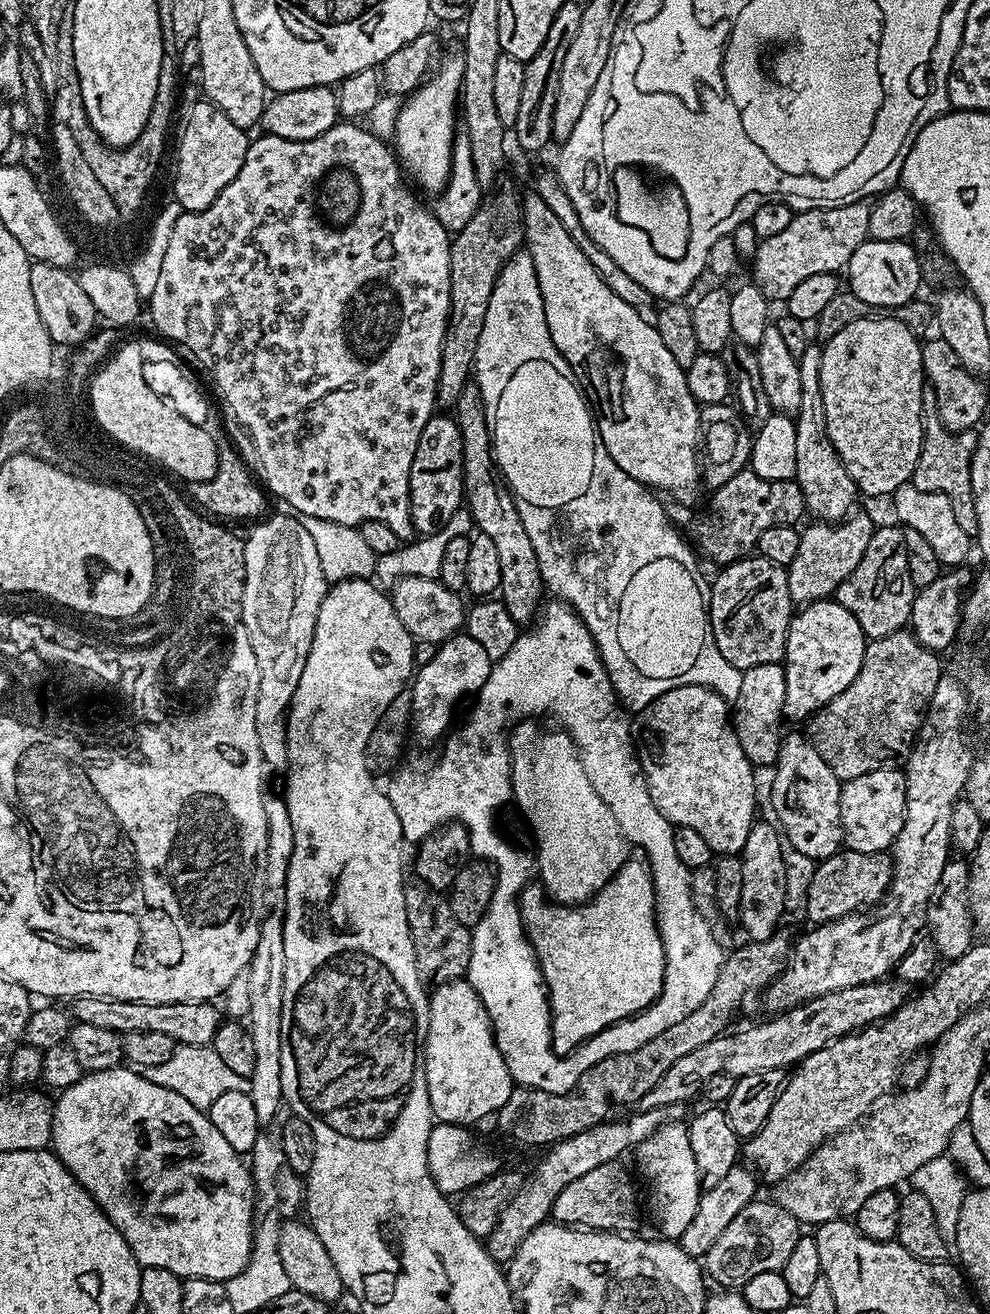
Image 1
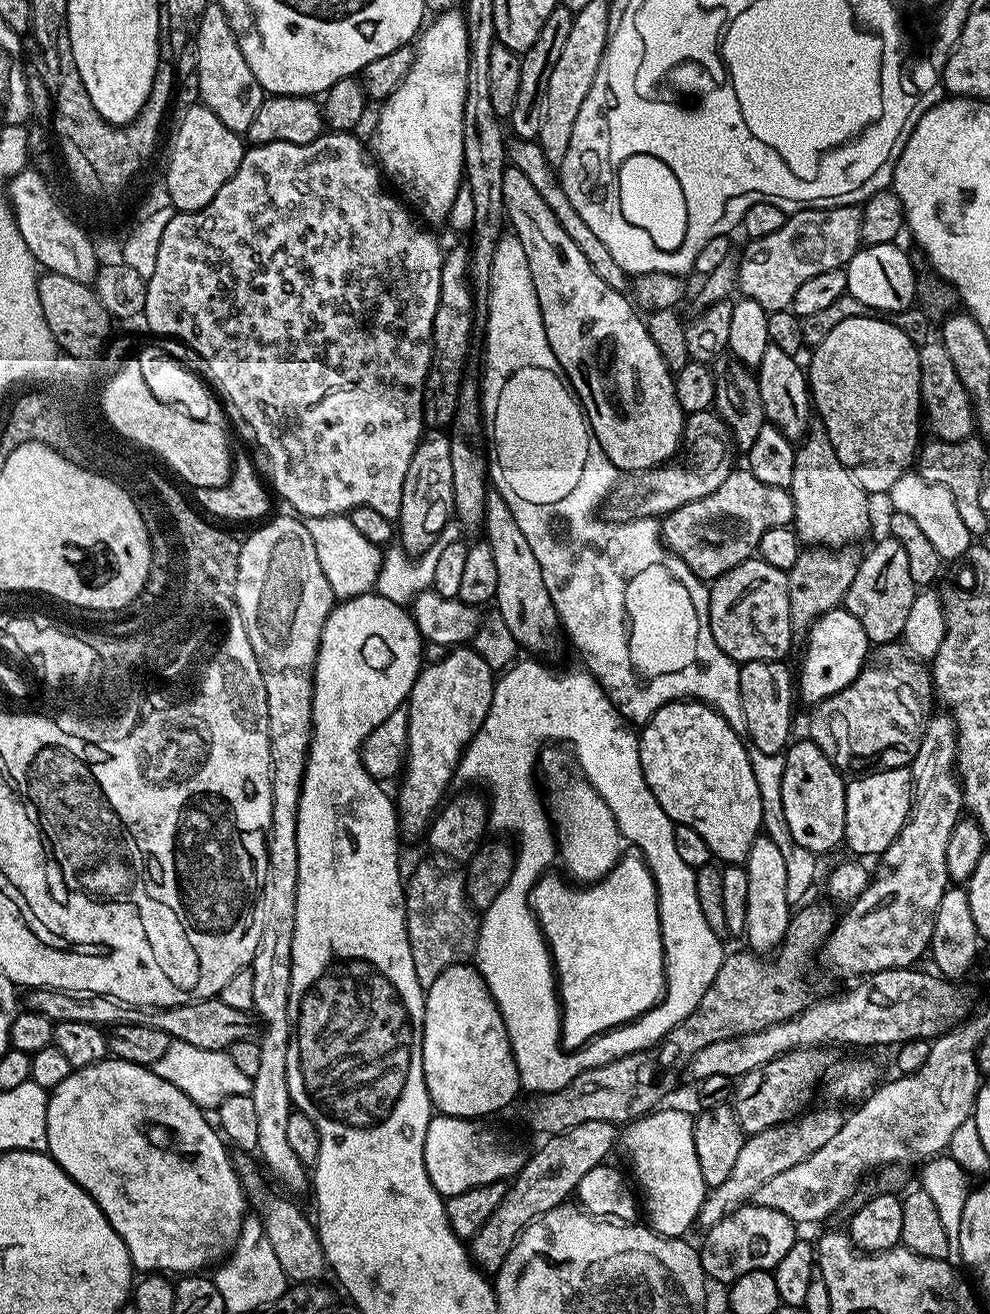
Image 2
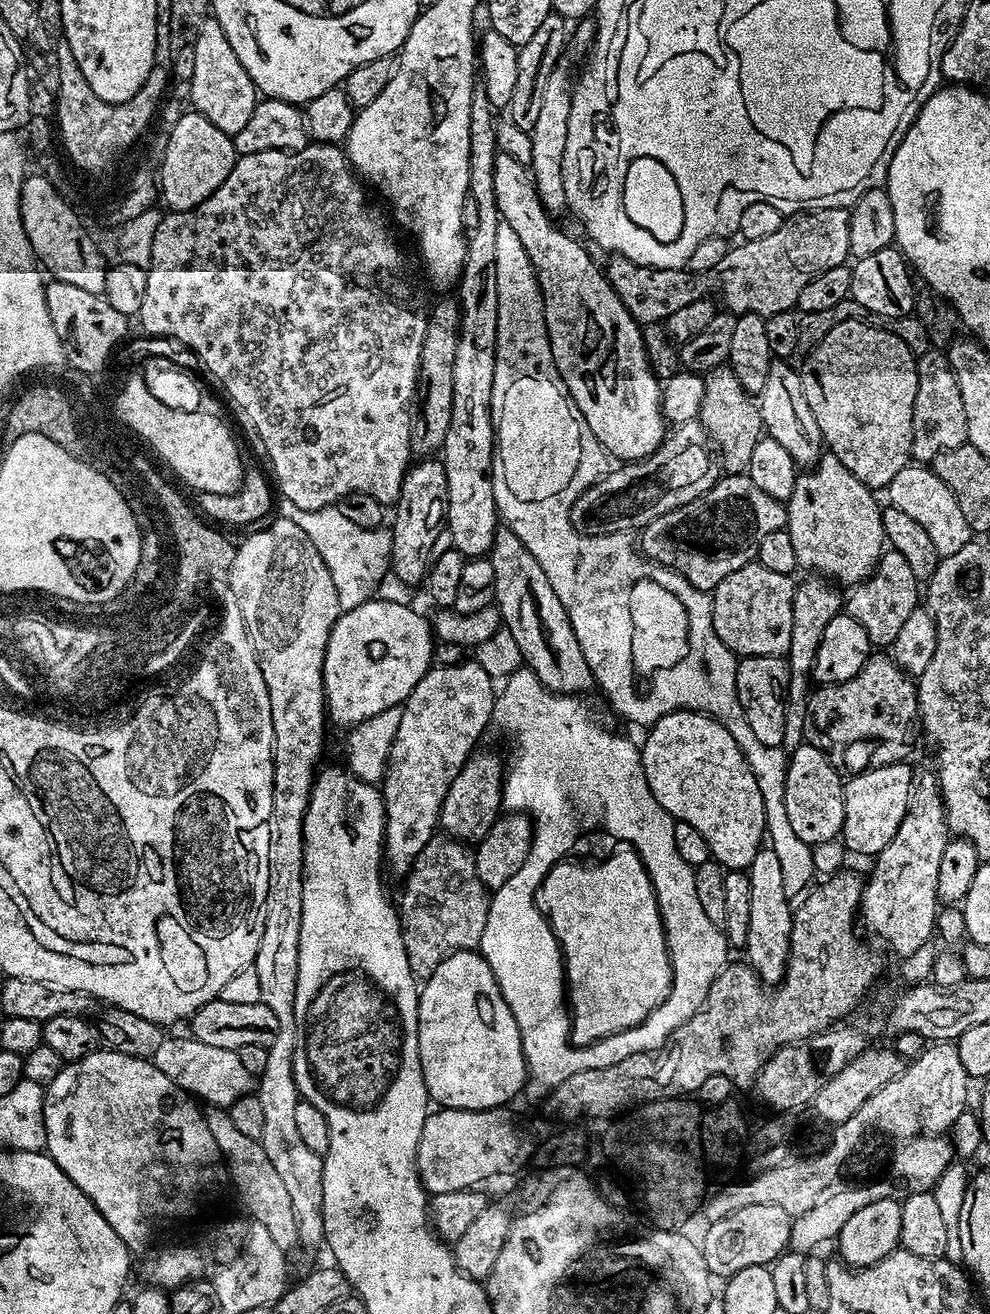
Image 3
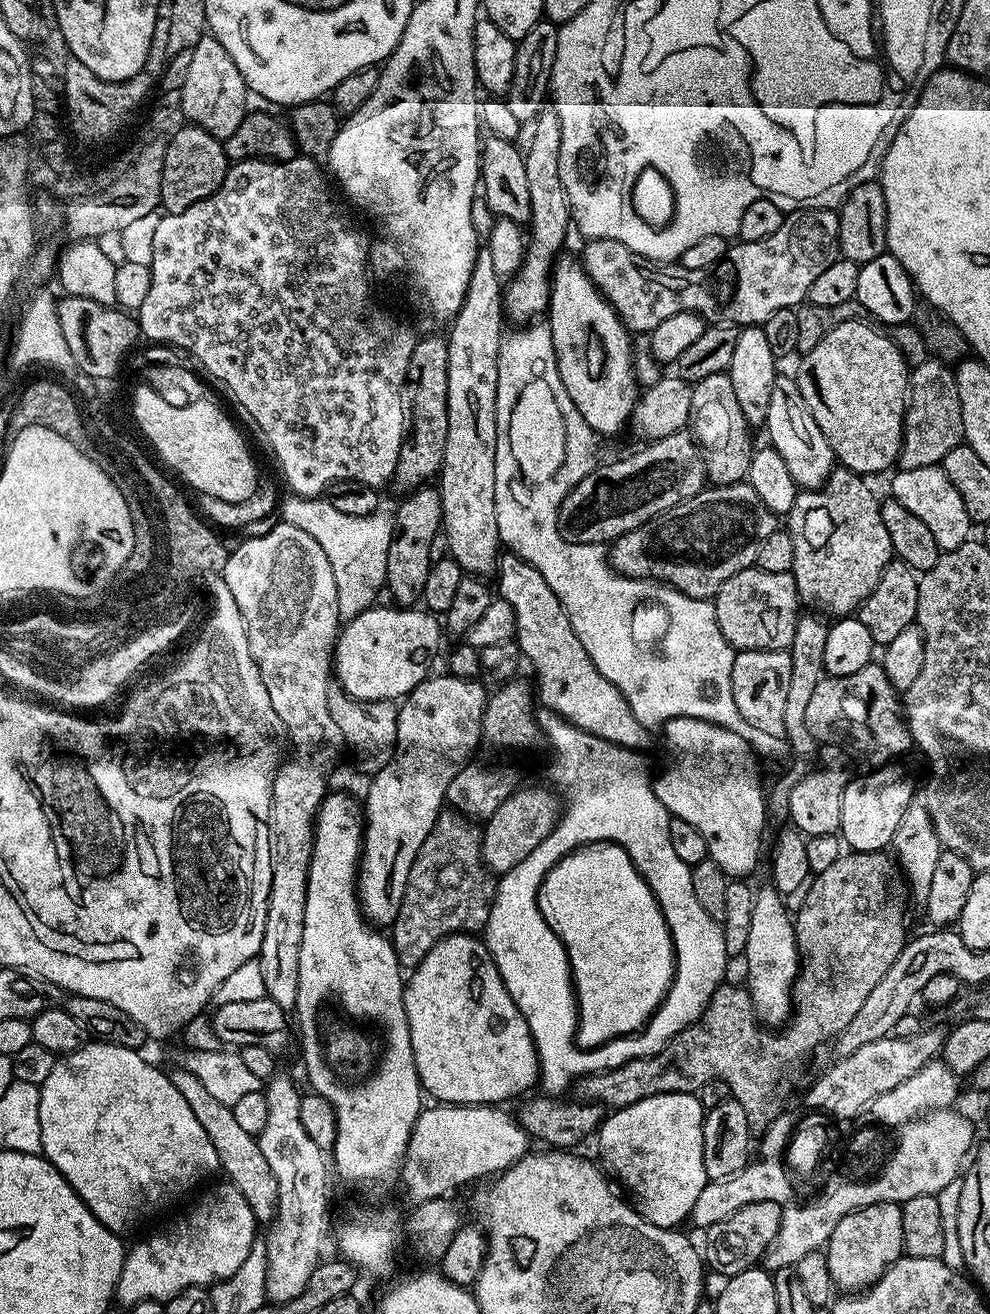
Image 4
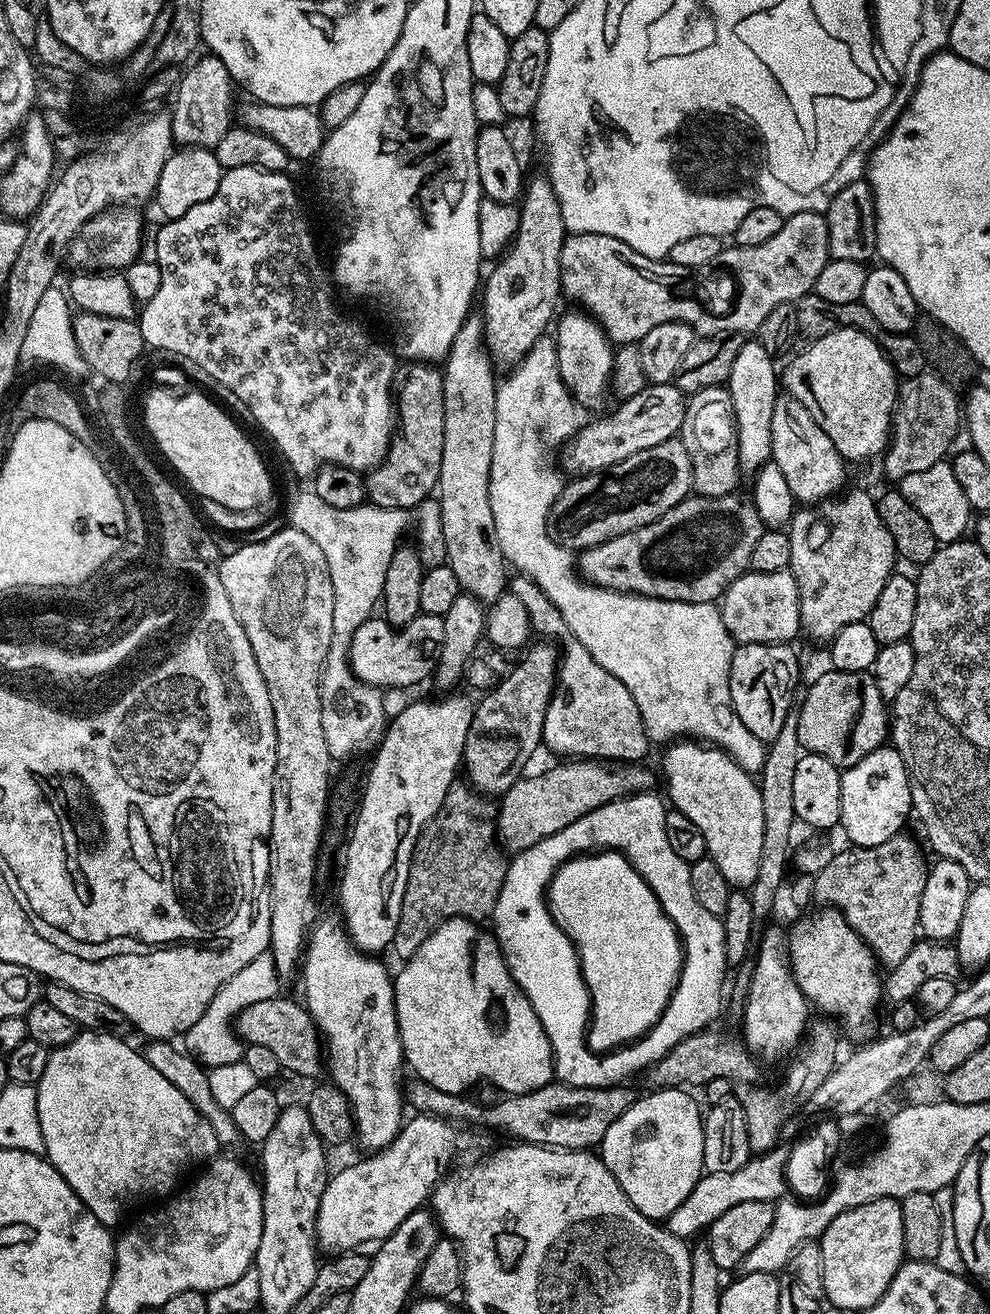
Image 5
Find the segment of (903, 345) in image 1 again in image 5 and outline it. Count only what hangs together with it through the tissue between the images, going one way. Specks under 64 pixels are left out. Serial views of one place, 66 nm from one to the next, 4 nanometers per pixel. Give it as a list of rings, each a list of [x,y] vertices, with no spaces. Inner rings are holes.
[[[839,328],[830,334],[826,334],[822,338],[811,341],[788,365],[782,368],[782,388],[789,396],[793,396],[798,402],[802,402],[802,406],[806,406],[806,410],[810,410],[810,418],[814,418],[814,422],[818,422],[818,426],[822,426],[822,434],[826,434],[826,438],[830,438],[830,442],[834,442],[834,446],[838,450],[838,454],[844,457],[845,461],[852,460],[868,460],[871,456],[879,457],[884,449],[888,447],[890,433],[892,431],[892,412],[896,409],[896,398],[898,395],[898,377],[896,375],[896,367],[888,360],[888,355],[884,353],[880,347],[876,337],[868,336],[862,330],[857,328]]]

